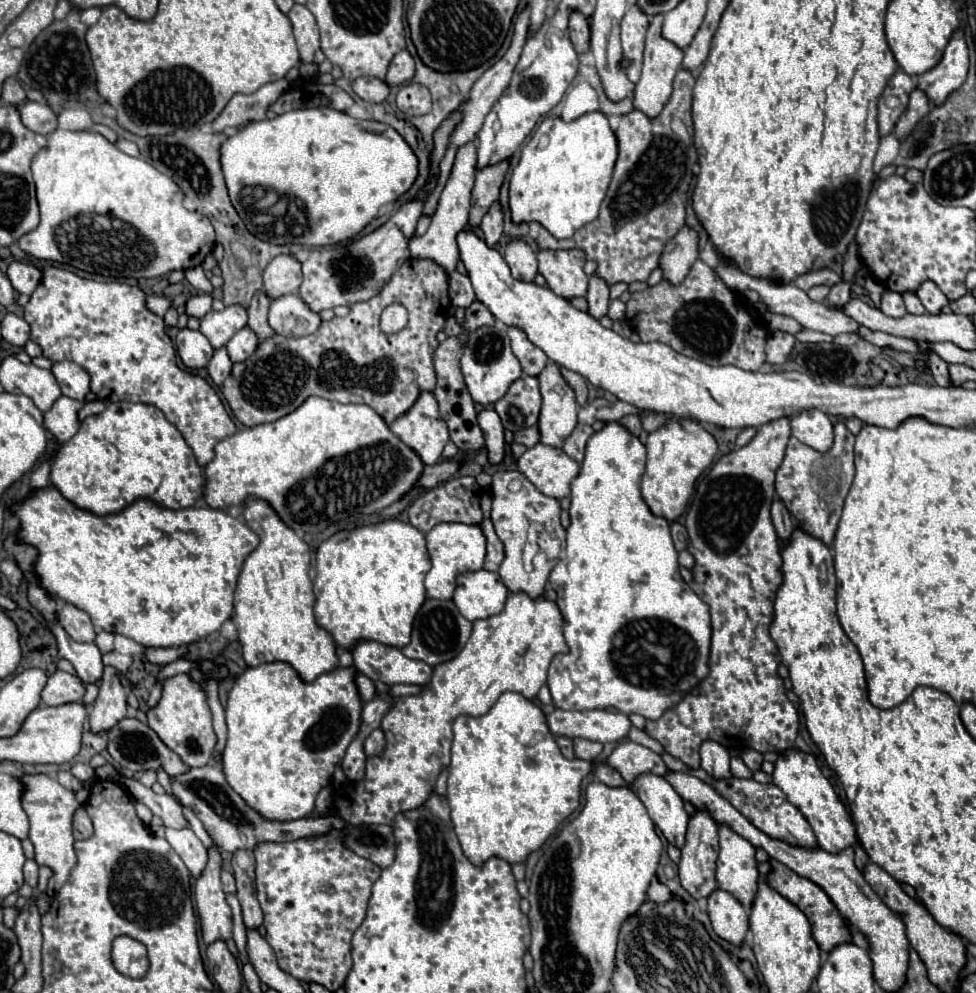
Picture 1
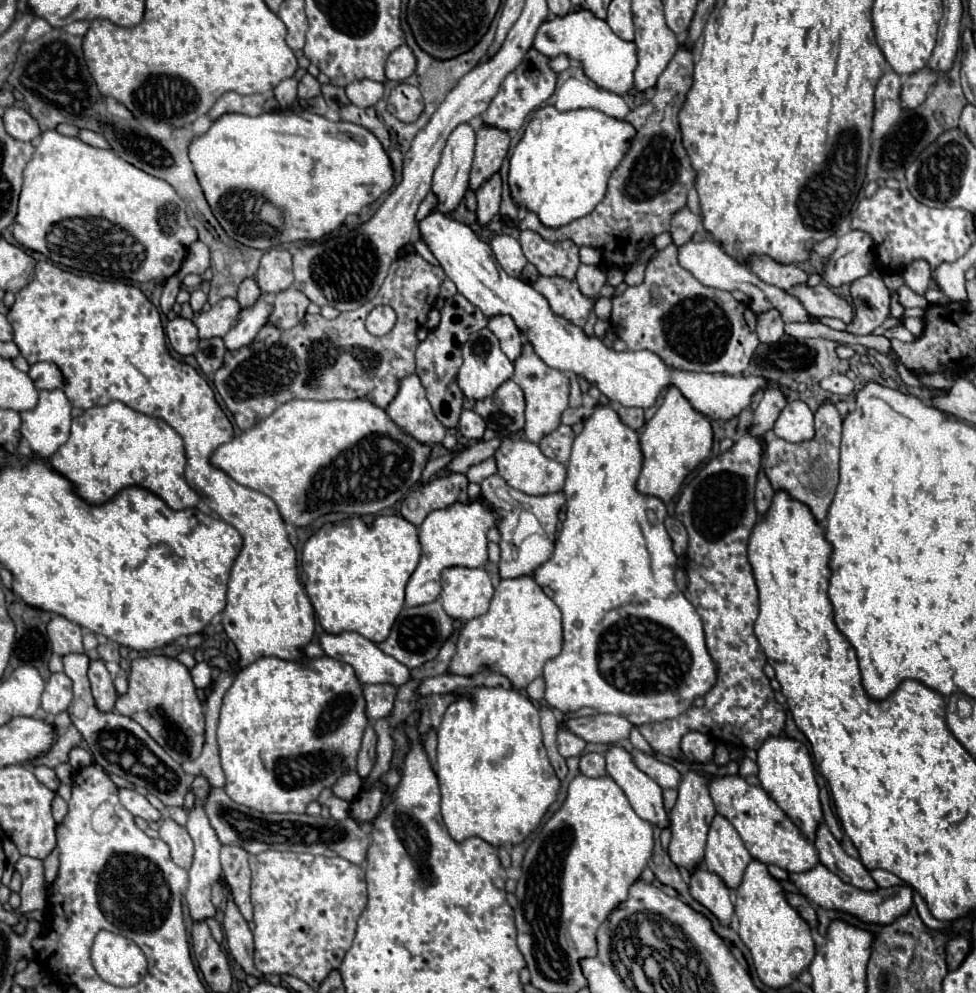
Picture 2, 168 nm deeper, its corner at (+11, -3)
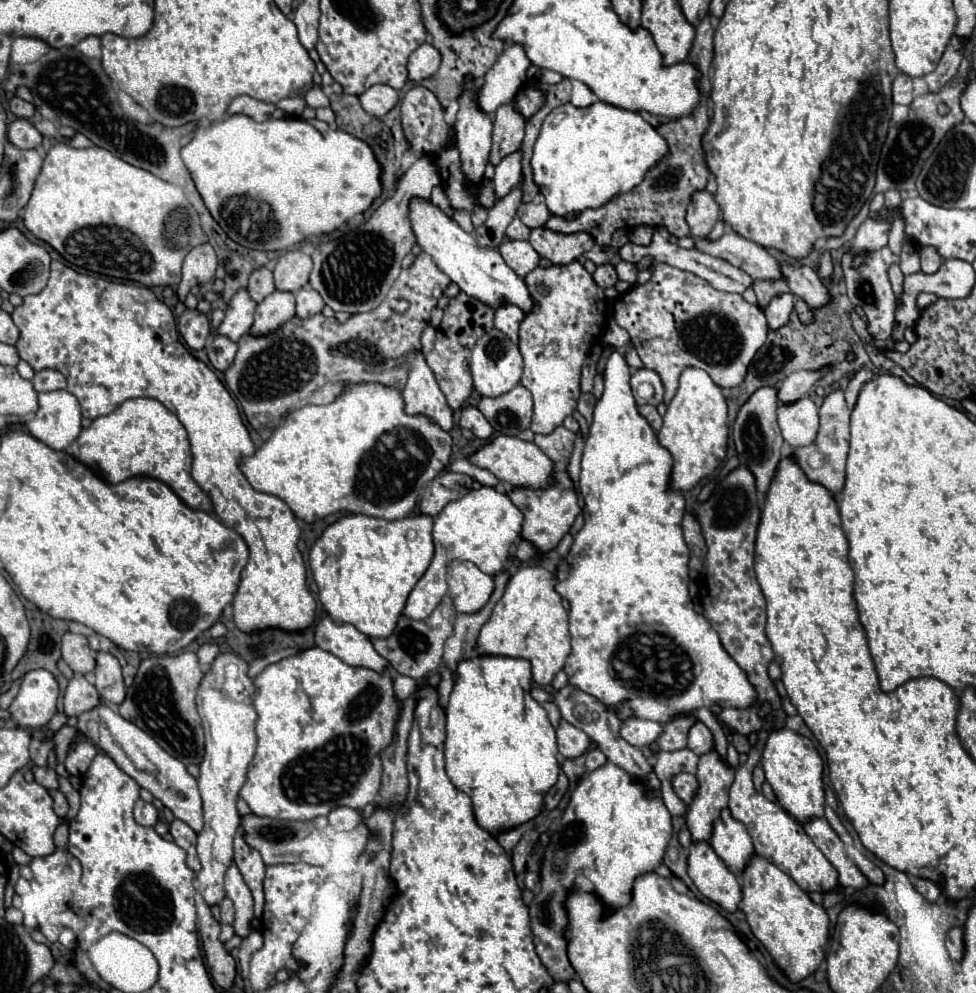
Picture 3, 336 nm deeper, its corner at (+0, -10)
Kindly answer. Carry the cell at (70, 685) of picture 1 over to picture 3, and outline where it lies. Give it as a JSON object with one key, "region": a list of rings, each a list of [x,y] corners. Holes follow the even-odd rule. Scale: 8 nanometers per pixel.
{"region":[[[72,678],[68,682],[66,694],[64,694],[64,714],[78,716],[86,710],[92,710],[98,704],[98,700],[100,700],[100,696],[88,680]]]}

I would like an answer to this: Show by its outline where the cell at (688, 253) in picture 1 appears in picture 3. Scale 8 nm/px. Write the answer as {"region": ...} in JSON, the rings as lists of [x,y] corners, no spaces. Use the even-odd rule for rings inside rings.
{"region":[[[706,190],[696,192],[696,196],[692,196],[692,204],[688,206],[686,214],[692,238],[706,238],[718,218],[720,218],[720,206],[716,204],[714,196],[708,194]]]}

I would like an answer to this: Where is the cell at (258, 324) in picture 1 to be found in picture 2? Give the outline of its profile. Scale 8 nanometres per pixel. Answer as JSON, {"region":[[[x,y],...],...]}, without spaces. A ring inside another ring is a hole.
{"region":[[[245,279],[241,285],[239,285],[239,295],[237,295],[237,301],[241,303],[241,307],[251,307],[261,295],[261,289],[259,285],[255,283],[255,279]]]}

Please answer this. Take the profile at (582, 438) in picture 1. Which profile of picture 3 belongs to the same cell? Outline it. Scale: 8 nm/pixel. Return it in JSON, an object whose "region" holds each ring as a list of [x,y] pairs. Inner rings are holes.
{"region":[[[564,426],[556,428],[552,434],[548,436],[540,436],[536,434],[534,444],[552,460],[552,462],[562,462],[568,460],[572,456],[574,450],[574,442],[576,442],[576,434]]]}

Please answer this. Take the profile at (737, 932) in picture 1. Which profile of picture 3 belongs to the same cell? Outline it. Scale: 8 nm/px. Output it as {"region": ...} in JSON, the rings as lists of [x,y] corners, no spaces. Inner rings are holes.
{"region":[[[708,842],[690,846],[688,876],[696,888],[726,912],[736,912],[742,902],[742,888],[738,878],[716,856]]]}

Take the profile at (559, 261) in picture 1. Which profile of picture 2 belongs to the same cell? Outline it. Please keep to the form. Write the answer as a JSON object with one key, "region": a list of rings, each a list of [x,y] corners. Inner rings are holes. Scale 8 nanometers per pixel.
{"region":[[[521,231],[521,247],[529,263],[533,263],[539,275],[561,275],[573,279],[579,267],[579,247],[573,241],[549,243],[535,231]]]}

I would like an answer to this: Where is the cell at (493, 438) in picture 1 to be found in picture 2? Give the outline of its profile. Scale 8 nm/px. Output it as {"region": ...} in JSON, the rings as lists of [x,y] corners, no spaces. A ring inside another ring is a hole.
{"region":[[[463,411],[457,427],[459,427],[459,433],[467,439],[481,439],[485,431],[485,423],[475,411]]]}

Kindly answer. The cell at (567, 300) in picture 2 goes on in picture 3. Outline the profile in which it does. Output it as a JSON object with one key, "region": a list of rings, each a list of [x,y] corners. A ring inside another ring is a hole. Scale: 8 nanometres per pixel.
{"region":[[[572,262],[564,268],[536,268],[526,276],[526,286],[538,300],[538,306],[526,314],[520,324],[518,348],[524,358],[520,384],[528,388],[534,398],[530,430],[534,434],[552,434],[558,426],[562,426],[564,418],[576,410],[580,396],[580,368],[590,344],[596,342],[597,336],[599,341],[604,330],[606,296],[580,262]]]}

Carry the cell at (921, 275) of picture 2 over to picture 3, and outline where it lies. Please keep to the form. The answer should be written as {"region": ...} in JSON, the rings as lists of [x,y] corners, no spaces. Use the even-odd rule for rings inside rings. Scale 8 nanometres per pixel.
{"region":[[[922,248],[920,250],[920,264],[922,264],[924,274],[936,274],[942,266],[942,260],[940,260],[936,248]]]}

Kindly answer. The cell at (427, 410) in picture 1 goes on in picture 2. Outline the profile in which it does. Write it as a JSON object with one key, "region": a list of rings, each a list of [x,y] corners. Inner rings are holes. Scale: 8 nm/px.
{"region":[[[407,375],[399,381],[399,391],[385,411],[405,433],[421,443],[439,443],[447,433],[441,421],[437,421],[417,375]]]}

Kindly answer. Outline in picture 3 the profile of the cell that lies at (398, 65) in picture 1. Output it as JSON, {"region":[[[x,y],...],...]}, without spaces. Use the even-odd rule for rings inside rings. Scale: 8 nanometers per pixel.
{"region":[[[422,44],[416,48],[408,58],[408,80],[420,82],[424,78],[430,78],[436,68],[440,66],[440,54],[430,44]]]}

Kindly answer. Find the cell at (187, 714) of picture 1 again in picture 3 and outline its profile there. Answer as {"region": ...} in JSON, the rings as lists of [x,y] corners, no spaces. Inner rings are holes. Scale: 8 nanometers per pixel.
{"region":[[[194,652],[146,658],[140,662],[134,686],[128,688],[126,700],[118,706],[118,714],[150,734],[170,756],[178,758],[182,764],[200,764],[204,758],[204,730],[194,698],[202,678],[204,672]]]}

